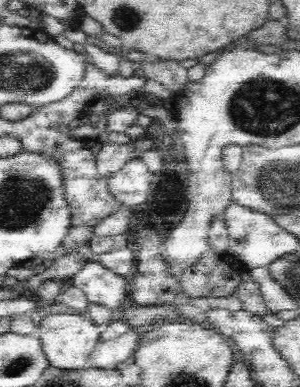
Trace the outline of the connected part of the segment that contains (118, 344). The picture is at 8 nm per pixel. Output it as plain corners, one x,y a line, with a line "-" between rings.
133,327
127,329
127,333
123,333
119,339
111,339
105,343
99,343
91,355
89,365
97,367
97,369
117,369
119,363
131,361
133,351
137,349
141,337
135,333

